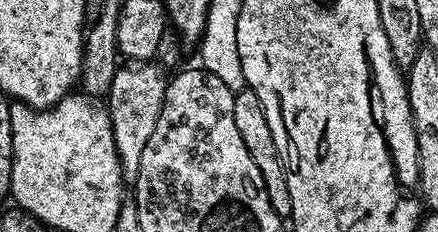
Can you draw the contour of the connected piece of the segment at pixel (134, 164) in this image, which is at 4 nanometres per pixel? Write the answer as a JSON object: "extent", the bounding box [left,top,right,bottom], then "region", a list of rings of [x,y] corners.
{"extent":[105,61,168,181],"region":[[[139,61],[134,65],[120,66],[113,77],[113,85],[109,85],[105,106],[113,125],[113,141],[117,145],[119,164],[123,166],[124,180],[134,181],[137,177],[141,153],[145,153],[145,145],[149,145],[149,137],[153,137],[168,82],[165,71],[155,61]]]}

